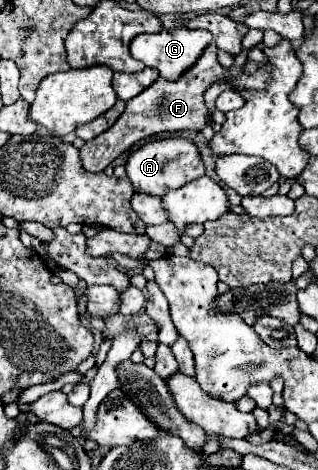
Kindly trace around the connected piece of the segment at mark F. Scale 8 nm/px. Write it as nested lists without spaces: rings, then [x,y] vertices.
[[[209,45],[209,49],[205,49],[205,55],[201,55],[201,61],[197,61],[195,69],[185,73],[185,77],[181,77],[181,81],[165,81],[159,77],[147,91],[143,91],[137,97],[127,101],[127,109],[115,121],[115,125],[111,125],[105,133],[93,137],[79,149],[81,165],[89,173],[101,173],[123,151],[127,151],[133,143],[137,143],[145,137],[151,137],[151,135],[157,135],[163,131],[183,131],[183,129],[201,131],[207,123],[207,107],[205,107],[203,93],[217,81],[217,77],[223,71],[225,69],[217,61],[217,47]]]

